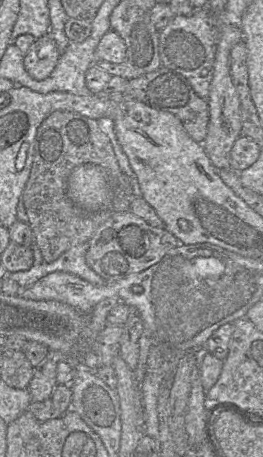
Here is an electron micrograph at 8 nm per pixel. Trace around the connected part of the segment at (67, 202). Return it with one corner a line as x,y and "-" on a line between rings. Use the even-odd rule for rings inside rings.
55,111
41,123
37,129
31,171
21,201
34,236
34,245
46,263
53,262
68,249
88,242
113,215
130,211
132,199
130,178
121,172
112,144
99,128
97,120
76,112
-
87,163
105,170
112,190
109,207
96,213
80,209
66,194
70,173
74,168

